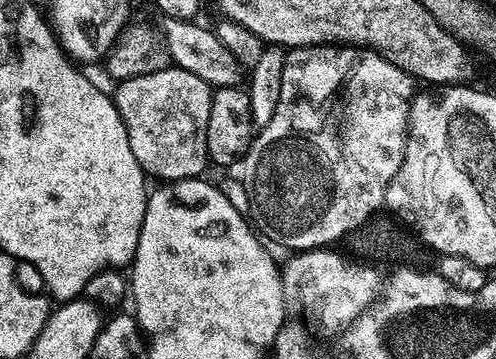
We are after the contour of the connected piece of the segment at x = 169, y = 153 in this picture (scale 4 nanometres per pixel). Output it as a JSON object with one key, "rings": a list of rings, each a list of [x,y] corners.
{"rings":[[[166,67],[154,73],[122,81],[116,88],[117,93],[112,94],[113,103],[123,119],[131,151],[135,151],[135,159],[140,163],[142,171],[150,178],[158,177],[156,180],[161,183],[200,178],[209,161],[207,119],[211,115],[213,98],[209,84],[199,79],[199,75],[191,75],[191,71]]]}

